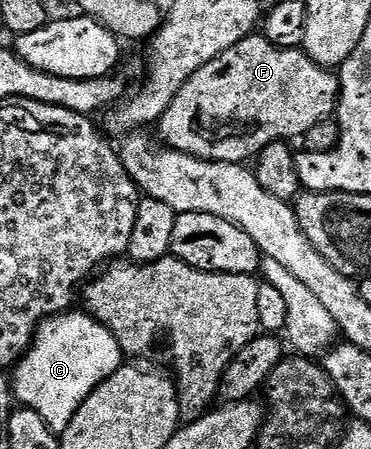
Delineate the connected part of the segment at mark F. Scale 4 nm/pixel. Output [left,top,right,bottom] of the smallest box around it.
[158,35,340,165]

